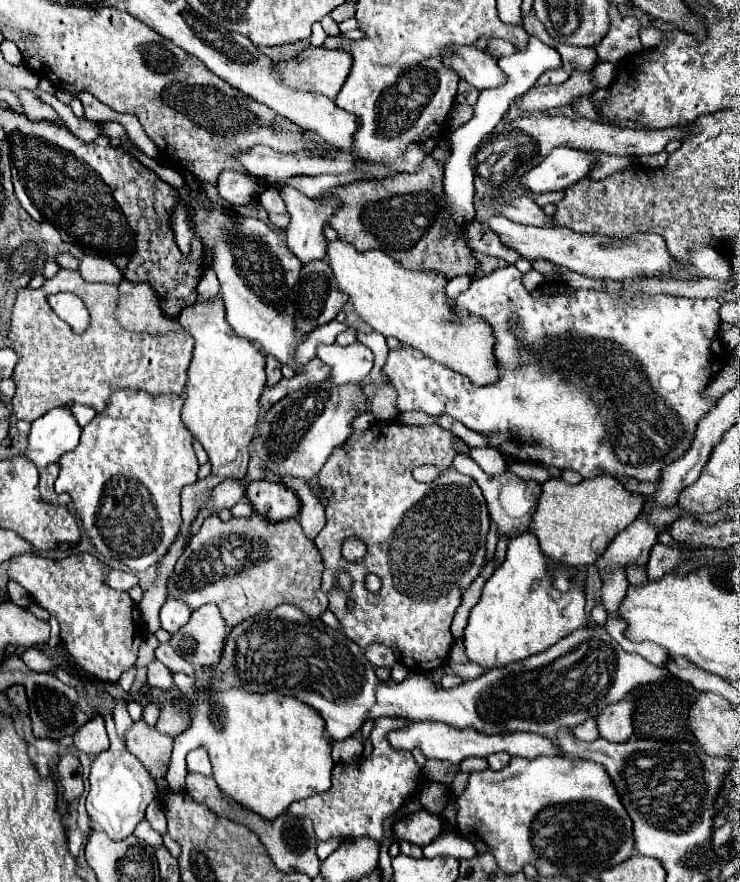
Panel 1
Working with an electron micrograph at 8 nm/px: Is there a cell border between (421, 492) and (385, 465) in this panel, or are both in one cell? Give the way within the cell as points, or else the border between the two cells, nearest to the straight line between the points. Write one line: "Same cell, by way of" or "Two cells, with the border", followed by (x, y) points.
Same cell, by way of (405, 481)

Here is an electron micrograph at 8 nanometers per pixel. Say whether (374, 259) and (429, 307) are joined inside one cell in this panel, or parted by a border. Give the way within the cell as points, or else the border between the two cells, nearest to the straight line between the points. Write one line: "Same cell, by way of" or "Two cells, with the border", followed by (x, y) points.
Same cell, by way of (400, 282)

